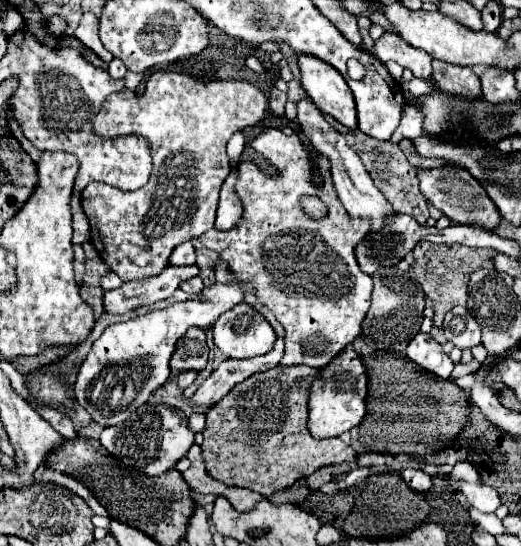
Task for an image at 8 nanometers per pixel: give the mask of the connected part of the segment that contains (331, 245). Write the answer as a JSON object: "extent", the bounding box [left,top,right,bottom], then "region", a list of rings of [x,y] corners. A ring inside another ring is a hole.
{"extent":[199,128,373,368],"region":[[[267,128],[251,142],[257,158],[241,160],[237,166],[237,194],[243,200],[243,218],[233,230],[209,230],[199,242],[205,248],[211,248],[219,254],[219,258],[229,266],[229,272],[241,284],[251,284],[255,296],[261,304],[265,304],[275,318],[285,328],[285,356],[281,364],[307,364],[313,368],[323,368],[329,364],[347,344],[351,344],[361,332],[361,322],[369,310],[369,298],[373,280],[369,274],[363,274],[359,262],[355,258],[355,246],[367,236],[369,222],[349,218],[345,208],[335,196],[329,162],[317,154],[311,146],[305,146],[299,134],[283,134],[277,128]],[[313,194],[321,198],[329,212],[321,220],[309,218],[299,208],[299,196]]]}

